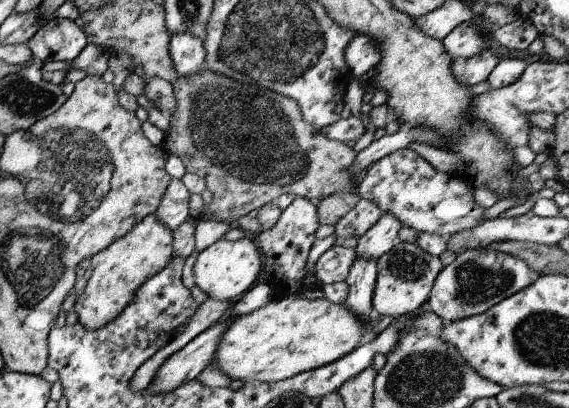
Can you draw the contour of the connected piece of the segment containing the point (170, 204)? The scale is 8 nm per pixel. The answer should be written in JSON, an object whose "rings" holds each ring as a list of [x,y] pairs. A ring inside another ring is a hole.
{"rings":[[[171,178],[165,193],[161,197],[160,204],[157,205],[156,211],[153,213],[155,219],[165,225],[167,229],[173,230],[177,225],[181,225],[183,221],[189,219],[188,198],[191,195],[180,180]]]}

